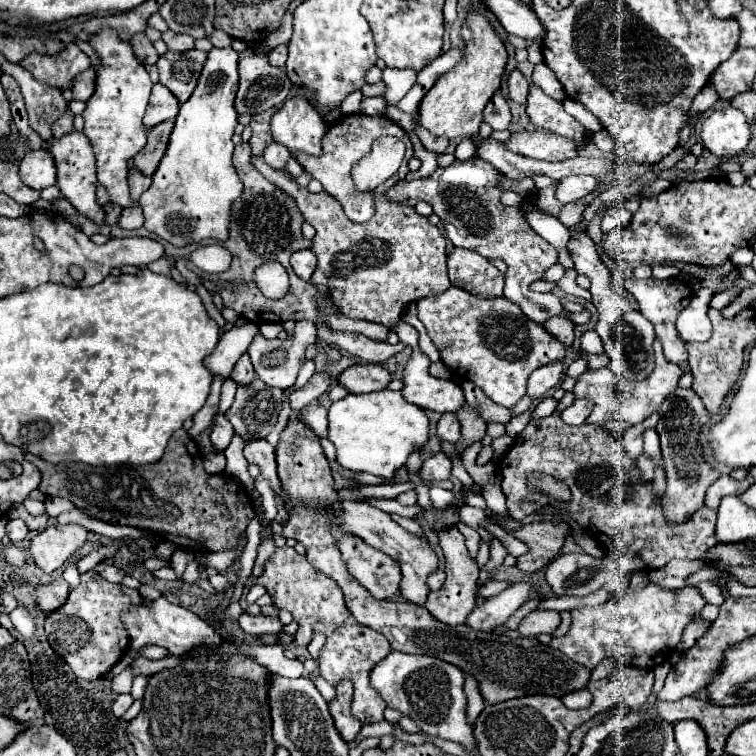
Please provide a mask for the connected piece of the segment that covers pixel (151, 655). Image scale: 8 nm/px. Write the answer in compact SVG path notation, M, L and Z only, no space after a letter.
M144 646L140 650L140 656L148 658L148 660L160 660L160 658L166 658L168 652L164 648L160 648L160 646Z

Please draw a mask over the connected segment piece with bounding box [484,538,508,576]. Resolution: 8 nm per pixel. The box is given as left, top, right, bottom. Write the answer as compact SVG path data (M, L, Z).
M494 538L490 542L490 560L484 566L484 576L490 576L490 572L494 572L498 566L502 566L502 560L508 556L508 550L502 546L502 542L498 538Z

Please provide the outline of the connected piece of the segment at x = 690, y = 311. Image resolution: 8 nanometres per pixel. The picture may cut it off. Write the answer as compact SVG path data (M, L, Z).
M700 288L690 304L680 312L676 328L686 342L704 342L712 336L712 324L708 318L708 302L714 296L712 288Z

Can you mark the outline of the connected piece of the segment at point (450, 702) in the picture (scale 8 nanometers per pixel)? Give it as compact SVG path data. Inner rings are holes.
M390 652L370 672L370 682L390 708L410 716L422 732L460 742L466 750L476 750L472 728L466 724L464 674L456 666L434 656Z

